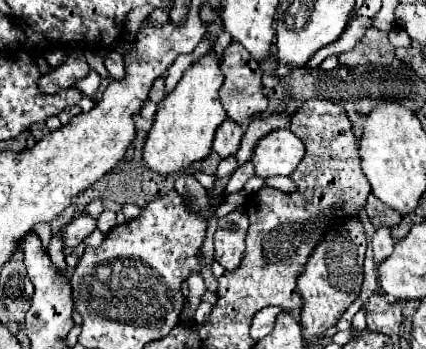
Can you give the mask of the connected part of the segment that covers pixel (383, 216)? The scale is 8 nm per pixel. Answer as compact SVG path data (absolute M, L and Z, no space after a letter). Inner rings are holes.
M374 195L368 197L368 205L366 205L366 211L368 211L368 217L374 225L374 229L386 225L386 227L394 227L402 221L402 215L392 211L390 207L386 207L382 201L378 201Z

